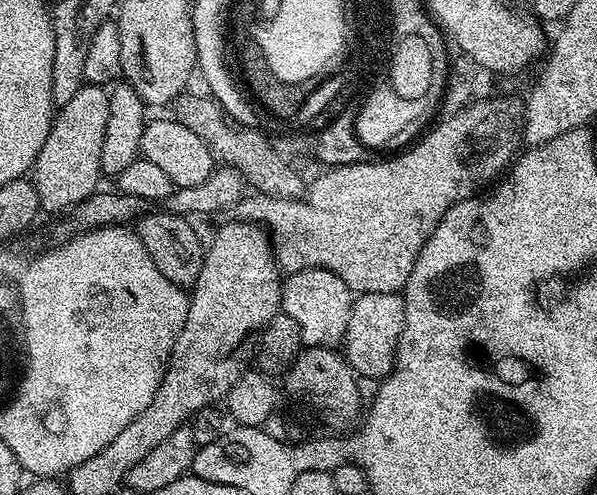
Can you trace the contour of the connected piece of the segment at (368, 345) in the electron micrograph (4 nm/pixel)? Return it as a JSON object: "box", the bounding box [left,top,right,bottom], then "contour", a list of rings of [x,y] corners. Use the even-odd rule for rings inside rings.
{"box":[342,293,404,381],"contour":[[[359,293],[352,301],[350,326],[344,335],[342,355],[357,376],[382,381],[394,370],[396,347],[404,325],[404,298],[401,293]]]}

